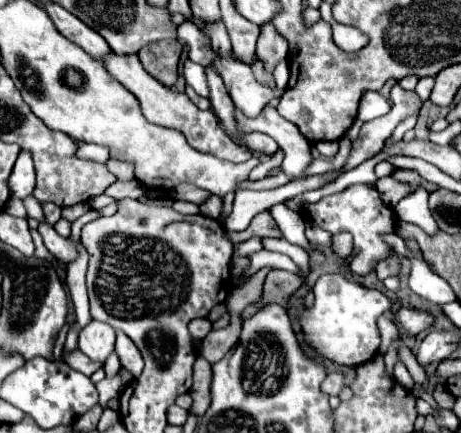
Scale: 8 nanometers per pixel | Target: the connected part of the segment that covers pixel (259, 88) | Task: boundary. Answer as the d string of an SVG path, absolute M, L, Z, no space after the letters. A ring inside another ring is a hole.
M223 23L209 25L205 27L207 33L213 39L213 51L217 53L213 67L219 71L235 107L247 115L247 117L257 117L261 115L263 107L276 97L281 97L283 91L279 89L269 89L261 85L255 77L249 65L239 63L237 59L231 57L231 43L225 31Z

